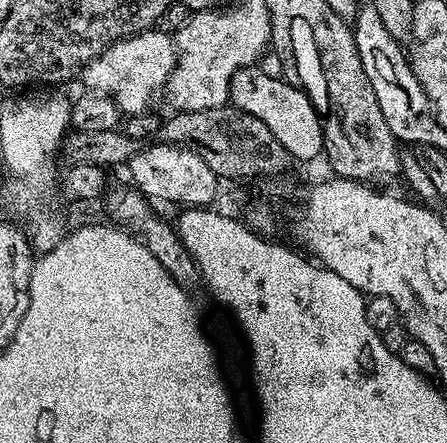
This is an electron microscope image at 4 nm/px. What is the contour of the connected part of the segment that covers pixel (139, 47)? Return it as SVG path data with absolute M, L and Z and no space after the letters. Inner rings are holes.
M160 27L145 29L134 37L124 37L108 46L82 70L84 89L94 93L107 93L120 108L121 114L149 112L152 96L161 92L168 76L176 66L176 42L160 30Z

